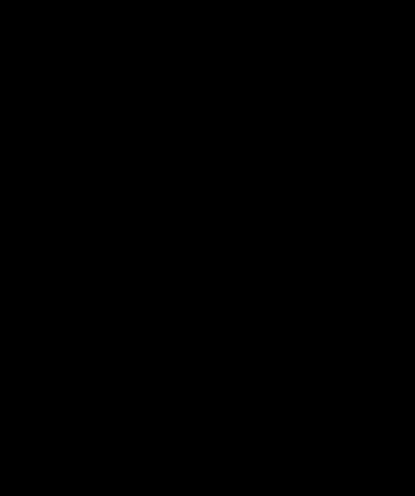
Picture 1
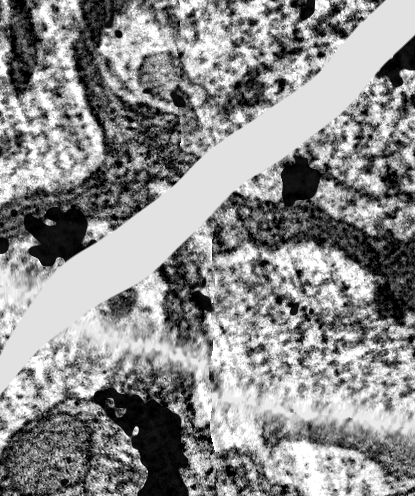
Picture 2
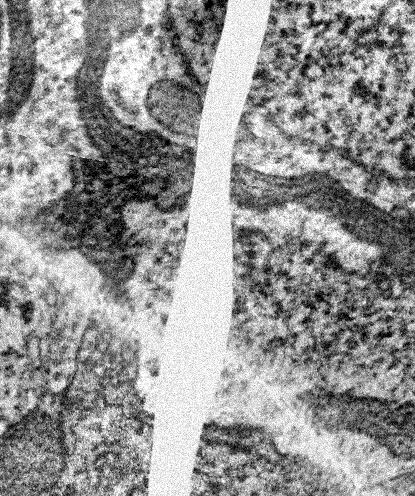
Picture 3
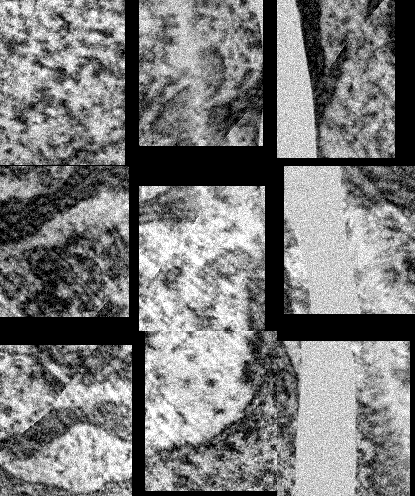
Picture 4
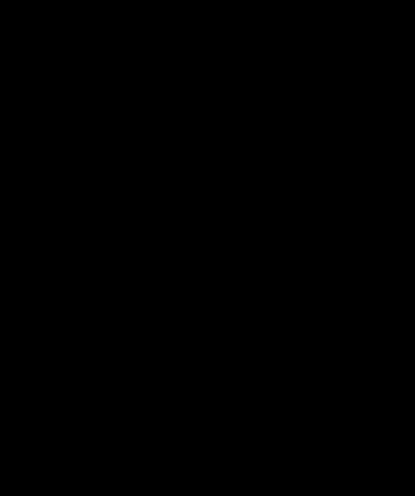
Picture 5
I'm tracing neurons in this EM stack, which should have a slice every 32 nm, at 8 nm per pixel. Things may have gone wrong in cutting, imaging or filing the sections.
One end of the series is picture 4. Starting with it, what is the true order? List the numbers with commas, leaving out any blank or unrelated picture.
4, 3, 2

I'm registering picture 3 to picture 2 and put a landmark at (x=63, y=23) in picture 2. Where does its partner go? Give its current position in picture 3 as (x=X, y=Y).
(x=64, y=53)

